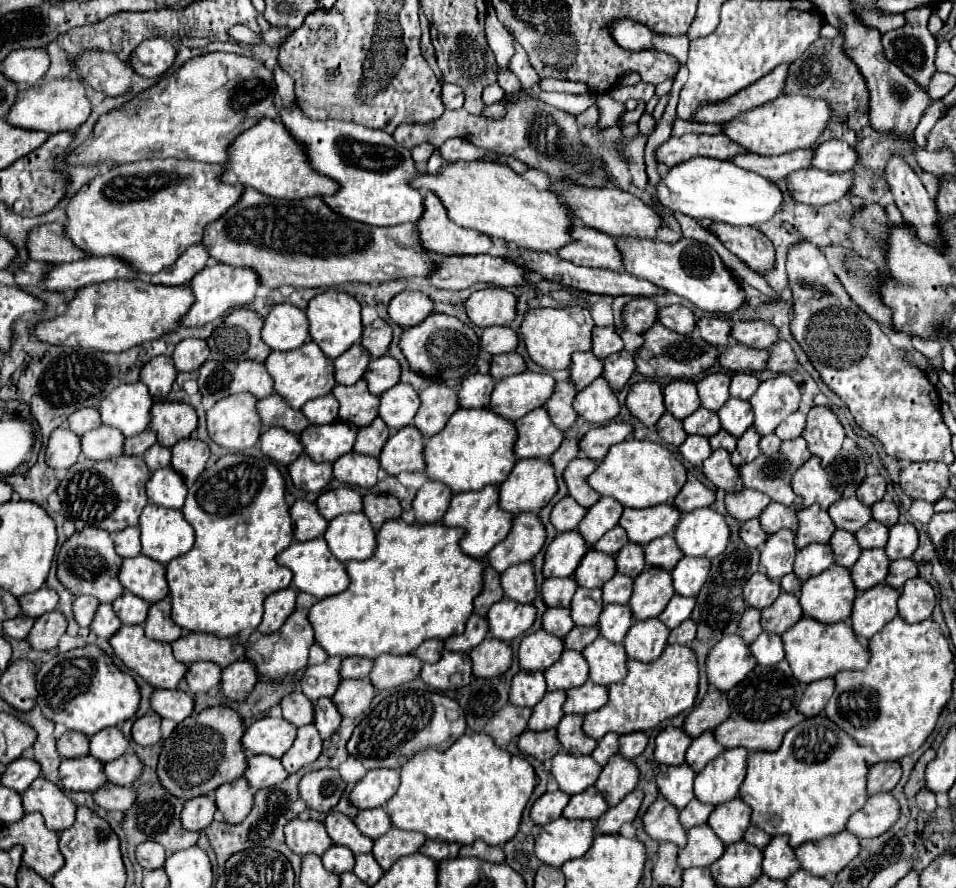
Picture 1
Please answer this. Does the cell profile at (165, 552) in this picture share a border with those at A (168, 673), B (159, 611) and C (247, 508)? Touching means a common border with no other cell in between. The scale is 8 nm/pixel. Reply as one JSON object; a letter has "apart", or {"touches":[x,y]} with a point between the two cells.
{"A":"apart","B":"apart","C":{"touches":[194,537]}}

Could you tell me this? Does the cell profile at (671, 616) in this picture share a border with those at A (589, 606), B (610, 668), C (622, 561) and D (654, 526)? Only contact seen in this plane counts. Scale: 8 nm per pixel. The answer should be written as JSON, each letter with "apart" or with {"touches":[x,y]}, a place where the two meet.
{"A":"apart","B":"apart","C":"apart","D":"apart"}

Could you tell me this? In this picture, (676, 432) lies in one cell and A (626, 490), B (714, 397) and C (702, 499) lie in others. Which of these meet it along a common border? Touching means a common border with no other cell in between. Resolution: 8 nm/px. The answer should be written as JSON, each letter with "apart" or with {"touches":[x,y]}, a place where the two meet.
{"A":{"touches":[666,445]},"B":"apart","C":"apart"}

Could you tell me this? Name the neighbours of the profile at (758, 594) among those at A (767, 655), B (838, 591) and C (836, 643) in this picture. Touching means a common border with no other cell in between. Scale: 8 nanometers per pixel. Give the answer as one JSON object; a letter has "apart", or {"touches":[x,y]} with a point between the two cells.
{"A":"apart","B":"apart","C":"apart"}

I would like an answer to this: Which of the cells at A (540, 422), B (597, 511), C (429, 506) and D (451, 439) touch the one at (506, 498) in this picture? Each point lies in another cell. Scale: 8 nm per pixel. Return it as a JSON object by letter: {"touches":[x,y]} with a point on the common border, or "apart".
{"A":{"touches":[529,458]},"B":"apart","C":"apart","D":{"touches":[508,474]}}

